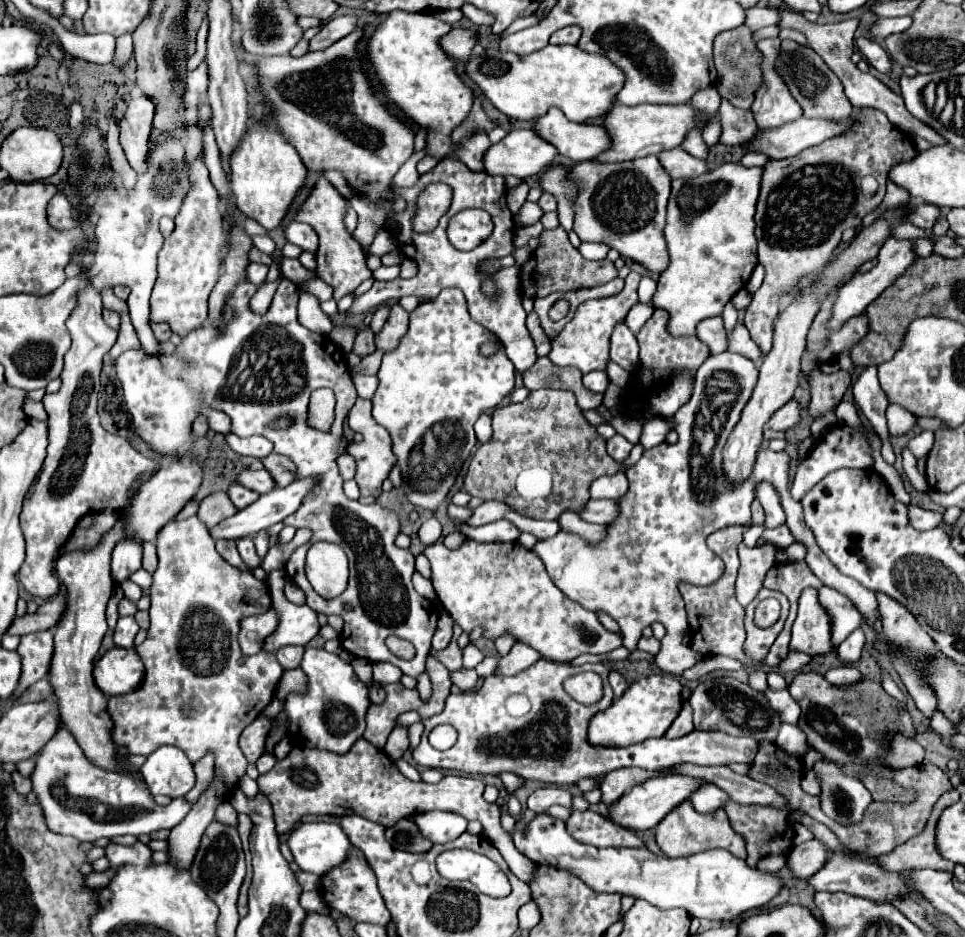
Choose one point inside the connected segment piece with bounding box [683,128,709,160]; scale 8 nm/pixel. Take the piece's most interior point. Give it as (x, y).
(694, 144)

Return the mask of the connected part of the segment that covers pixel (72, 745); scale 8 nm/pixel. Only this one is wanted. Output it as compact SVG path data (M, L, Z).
M59 728L51 742L41 750L31 780L39 806L45 812L47 826L57 834L67 834L81 842L95 842L103 836L139 836L163 828L171 830L191 810L191 804L185 798L171 800L169 806L159 806L149 794L145 782L135 774L109 772L95 766L65 728Z

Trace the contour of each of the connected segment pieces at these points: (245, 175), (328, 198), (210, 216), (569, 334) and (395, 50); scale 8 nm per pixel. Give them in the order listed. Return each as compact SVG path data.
M267 122L251 124L237 146L237 150L231 156L231 190L235 196L237 208L259 222L265 230L273 230L281 226L281 220L285 218L291 202L299 194L299 190L305 186L307 180L307 168L301 162L297 150L285 142L279 134L279 130Z
M325 176L319 178L317 186L313 188L311 196L305 200L305 204L299 208L295 220L305 222L313 226L319 234L319 250L317 250L317 274L323 282L333 286L333 298L341 300L343 296L351 294L363 280L371 278L371 270L367 268L367 256L361 248L361 244L351 236L351 232L345 228L343 218L347 214L347 200L331 186L331 182L325 180Z
M203 152L197 156L197 160L191 166L191 190L183 198L183 208L175 216L175 230L169 238L165 238L165 244L159 252L159 276L153 286L153 296L151 296L151 320L155 322L167 322L173 332L185 336L189 330L195 330L207 320L207 298L217 284L219 278L219 250L221 246L227 244L227 234L223 228L223 216L219 212L219 194L213 188L209 180L209 170L203 162Z
M629 272L629 276L625 278L625 288L621 294L581 304L575 312L575 318L561 330L561 334L551 338L553 350L549 352L549 358L557 366L573 366L573 368L579 368L581 372L605 370L605 364L609 360L611 332L613 332L615 324L625 318L625 314L631 310L631 306L639 302L639 298L637 298L639 280L641 280L641 276L637 272Z
M395 10L369 38L369 60L373 64L375 78L383 84L387 100L393 102L401 114L411 120L411 124L429 128L427 154L439 160L447 156L459 156L471 170L483 170L483 152L491 146L487 134L471 134L461 142L459 150L451 150L451 132L469 116L473 106L473 92L457 74L457 62L453 62L449 54L445 56L445 50L441 50L441 38L451 28L451 24L441 22L425 12L411 14Z

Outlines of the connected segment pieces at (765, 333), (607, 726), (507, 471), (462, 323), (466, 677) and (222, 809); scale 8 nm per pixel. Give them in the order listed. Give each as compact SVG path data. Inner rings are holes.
M859 110L859 124L847 134L807 148L801 154L765 164L765 178L755 214L755 236L759 242L759 264L765 268L761 288L747 306L745 326L761 348L763 356L773 344L773 322L779 314L781 300L797 286L797 282L823 268L833 250L841 242L845 228L861 226L861 220L877 210L885 196L885 178L889 166L909 162L917 156L913 140L895 128L879 110ZM871 174L879 182L879 192L865 200L861 194L861 178Z
M647 676L631 684L621 698L591 718L589 722L589 742L593 746L631 746L647 738L661 738L681 712L683 686L675 676Z
M535 390L521 404L499 406L493 412L493 438L479 446L473 456L463 488L481 500L501 500L517 512L537 520L557 520L563 510L579 512L589 500L589 486L595 478L623 472L625 466L609 458L605 440L583 418L573 392L567 390Z
M452 287L443 290L437 298L419 304L411 312L409 332L401 344L393 352L383 354L383 364L377 372L379 386L373 396L373 418L391 434L393 452L403 476L403 492L417 508L429 512L439 508L477 444L473 424L479 414L495 410L515 388L515 368L505 352L499 350L489 358L479 354L479 346L485 340L497 342L497 336L469 316L463 292Z
M459 668L455 672L451 672L451 678L453 678L453 684L459 686L459 688L467 688L467 690L473 690L477 686L477 672L475 670L467 670L467 668Z
M221 802L221 804L217 806L215 820L217 820L217 822L223 822L223 824L227 824L227 826L237 826L237 824L239 824L239 822L237 822L237 812L235 812L235 808L233 808L229 802Z

